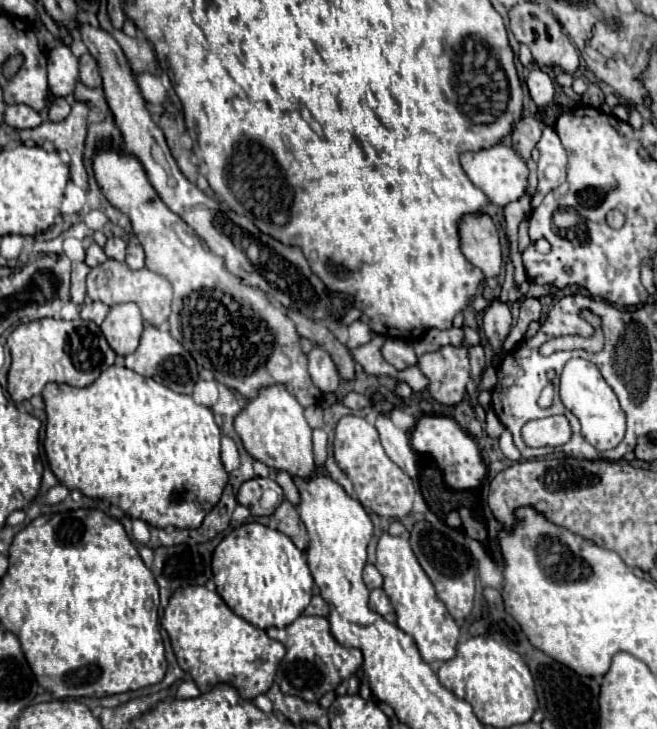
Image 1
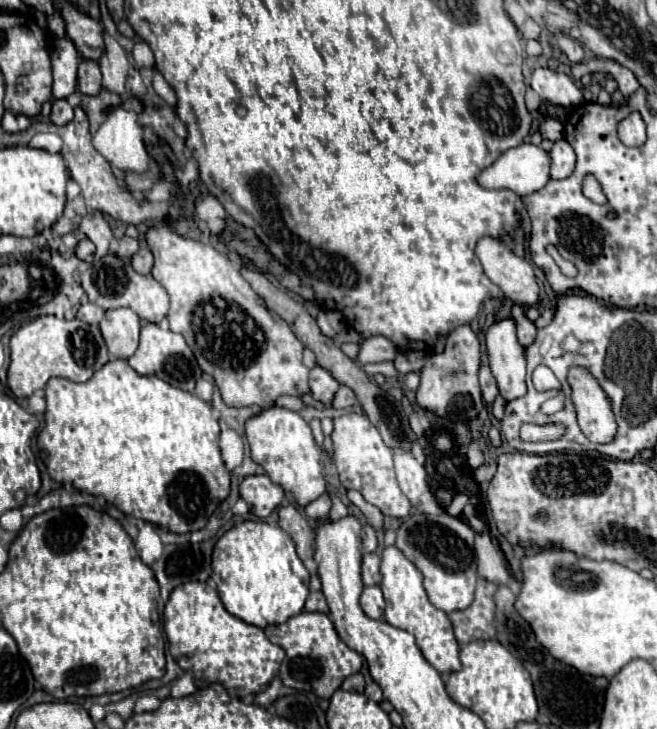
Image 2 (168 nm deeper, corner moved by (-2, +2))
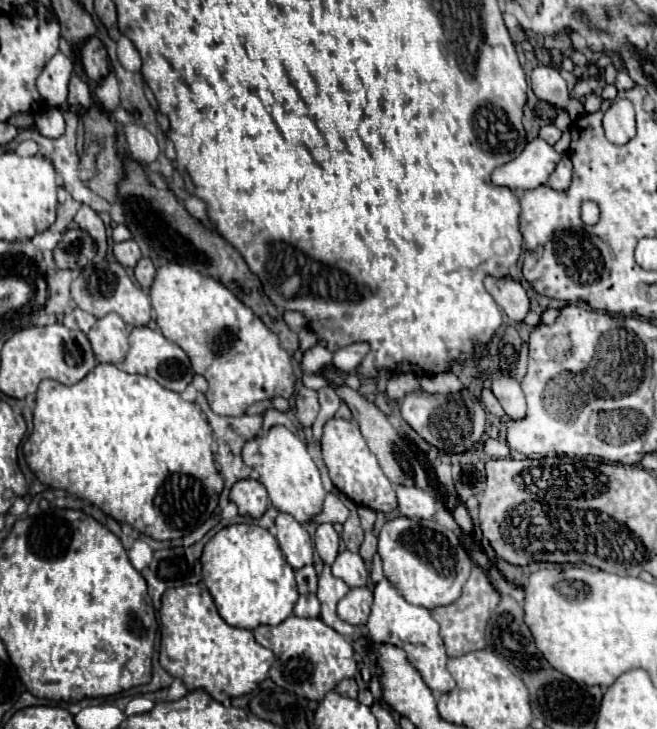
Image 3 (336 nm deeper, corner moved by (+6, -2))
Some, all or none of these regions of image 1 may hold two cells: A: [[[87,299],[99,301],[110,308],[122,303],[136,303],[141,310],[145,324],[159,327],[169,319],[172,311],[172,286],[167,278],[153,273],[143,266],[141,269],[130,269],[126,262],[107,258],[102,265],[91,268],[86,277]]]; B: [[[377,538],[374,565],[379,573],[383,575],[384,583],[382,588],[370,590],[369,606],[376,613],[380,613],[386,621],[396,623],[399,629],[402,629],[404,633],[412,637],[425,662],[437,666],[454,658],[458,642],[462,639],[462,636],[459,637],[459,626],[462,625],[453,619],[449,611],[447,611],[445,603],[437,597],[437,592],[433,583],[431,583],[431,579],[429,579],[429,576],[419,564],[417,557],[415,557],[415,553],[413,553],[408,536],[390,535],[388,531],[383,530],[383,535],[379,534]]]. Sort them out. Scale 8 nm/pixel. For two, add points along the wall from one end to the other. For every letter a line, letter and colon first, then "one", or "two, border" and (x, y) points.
A: one
B: two, border (382, 587), (382, 590), (390, 599), (392, 609), (396, 615), (396, 622)

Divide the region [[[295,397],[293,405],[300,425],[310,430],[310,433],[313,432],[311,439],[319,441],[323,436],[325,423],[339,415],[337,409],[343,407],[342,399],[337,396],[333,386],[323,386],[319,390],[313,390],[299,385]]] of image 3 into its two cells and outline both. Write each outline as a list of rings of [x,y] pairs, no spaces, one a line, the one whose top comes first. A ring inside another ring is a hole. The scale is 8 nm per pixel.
[[[299,385],[295,397],[293,405],[296,408],[297,419],[304,429],[310,430],[319,414],[318,390]]]
[[[323,386],[318,390],[318,399],[319,399],[319,414],[317,415],[315,422],[313,423],[310,433],[313,432],[311,439],[319,441],[323,436],[323,426],[325,423],[336,417],[340,412],[337,412],[337,409],[342,408],[342,399],[337,396],[333,386]]]

